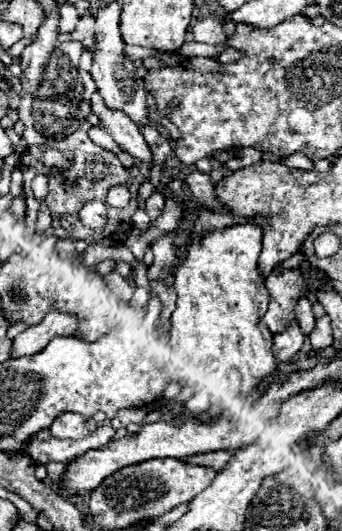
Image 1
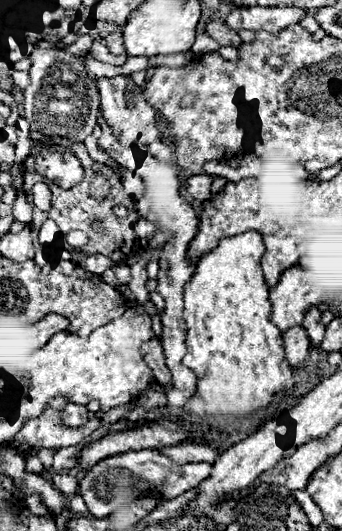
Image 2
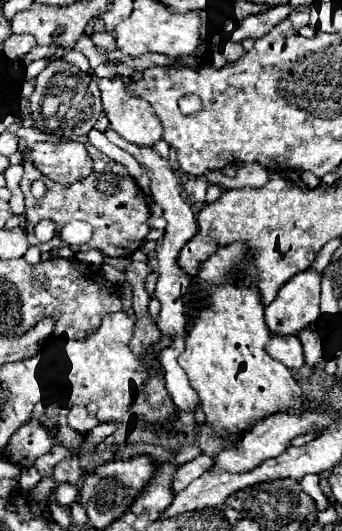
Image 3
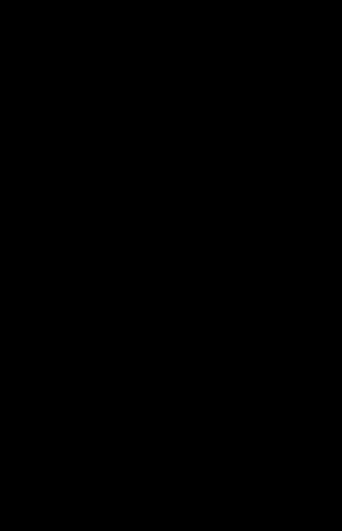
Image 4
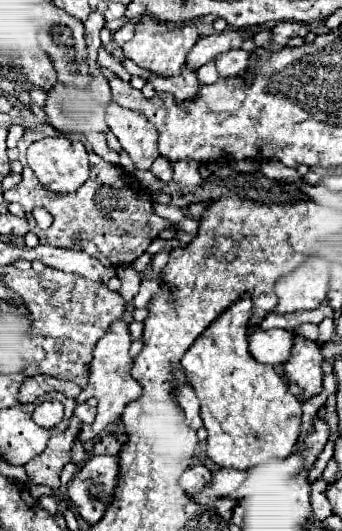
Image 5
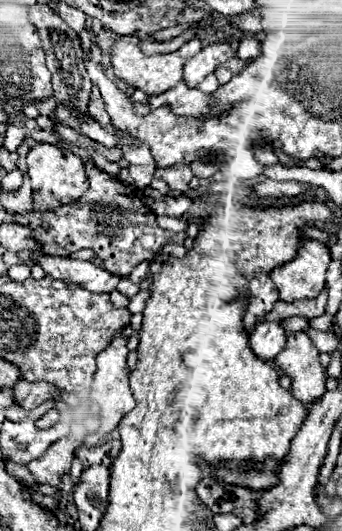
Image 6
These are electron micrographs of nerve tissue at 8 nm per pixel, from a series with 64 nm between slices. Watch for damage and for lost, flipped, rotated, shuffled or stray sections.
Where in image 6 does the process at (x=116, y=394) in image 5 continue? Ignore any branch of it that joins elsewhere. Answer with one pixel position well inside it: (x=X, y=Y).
(x=110, y=389)

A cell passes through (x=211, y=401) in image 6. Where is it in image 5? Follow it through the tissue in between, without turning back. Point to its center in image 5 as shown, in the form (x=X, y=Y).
(x=251, y=417)

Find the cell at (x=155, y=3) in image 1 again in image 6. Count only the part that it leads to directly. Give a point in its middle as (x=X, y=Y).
(x=161, y=73)

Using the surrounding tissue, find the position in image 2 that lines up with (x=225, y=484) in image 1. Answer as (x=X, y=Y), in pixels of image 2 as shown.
(x=220, y=481)

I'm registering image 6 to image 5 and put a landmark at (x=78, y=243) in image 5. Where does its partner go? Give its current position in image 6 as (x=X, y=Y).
(x=79, y=251)

